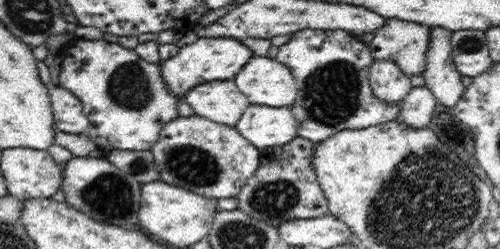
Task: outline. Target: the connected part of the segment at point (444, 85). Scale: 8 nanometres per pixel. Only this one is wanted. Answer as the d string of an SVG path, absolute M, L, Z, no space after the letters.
M434 27L423 73L425 84L445 107L455 107L466 88L452 58L451 30Z

